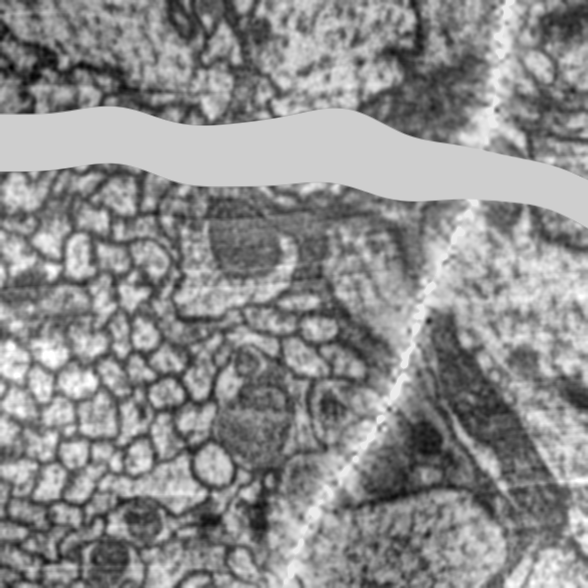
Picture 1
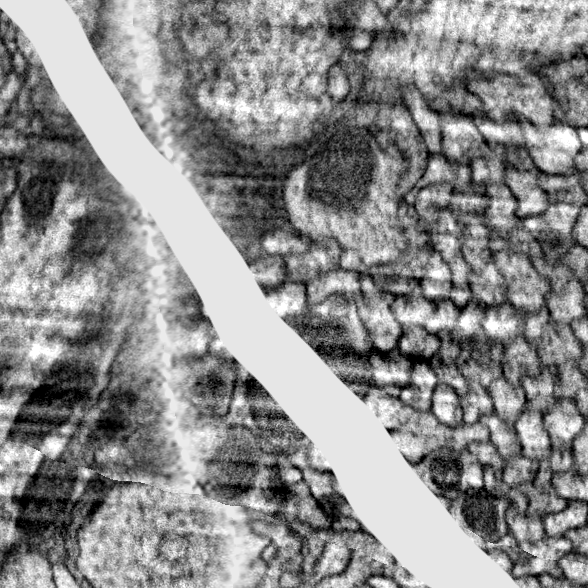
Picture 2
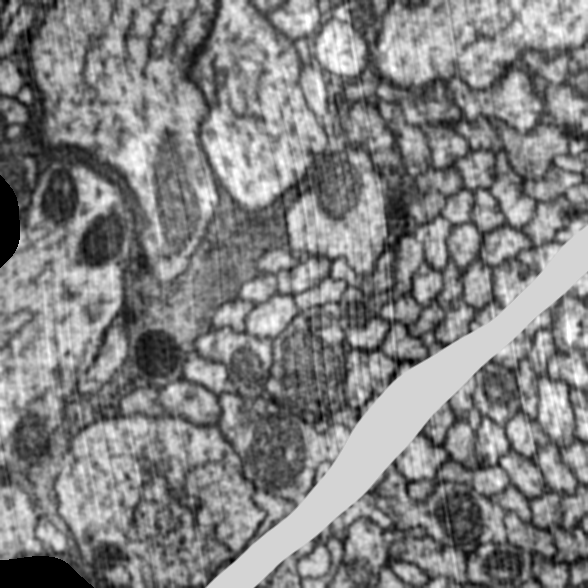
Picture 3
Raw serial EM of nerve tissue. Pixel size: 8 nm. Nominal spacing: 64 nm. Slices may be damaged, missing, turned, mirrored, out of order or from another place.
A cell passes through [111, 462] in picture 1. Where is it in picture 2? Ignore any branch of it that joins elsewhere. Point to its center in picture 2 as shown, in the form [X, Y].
[477, 402]

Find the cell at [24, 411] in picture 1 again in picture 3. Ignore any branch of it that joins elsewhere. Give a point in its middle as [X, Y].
[570, 367]

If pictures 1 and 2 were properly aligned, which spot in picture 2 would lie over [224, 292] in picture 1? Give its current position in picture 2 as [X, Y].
[360, 233]

